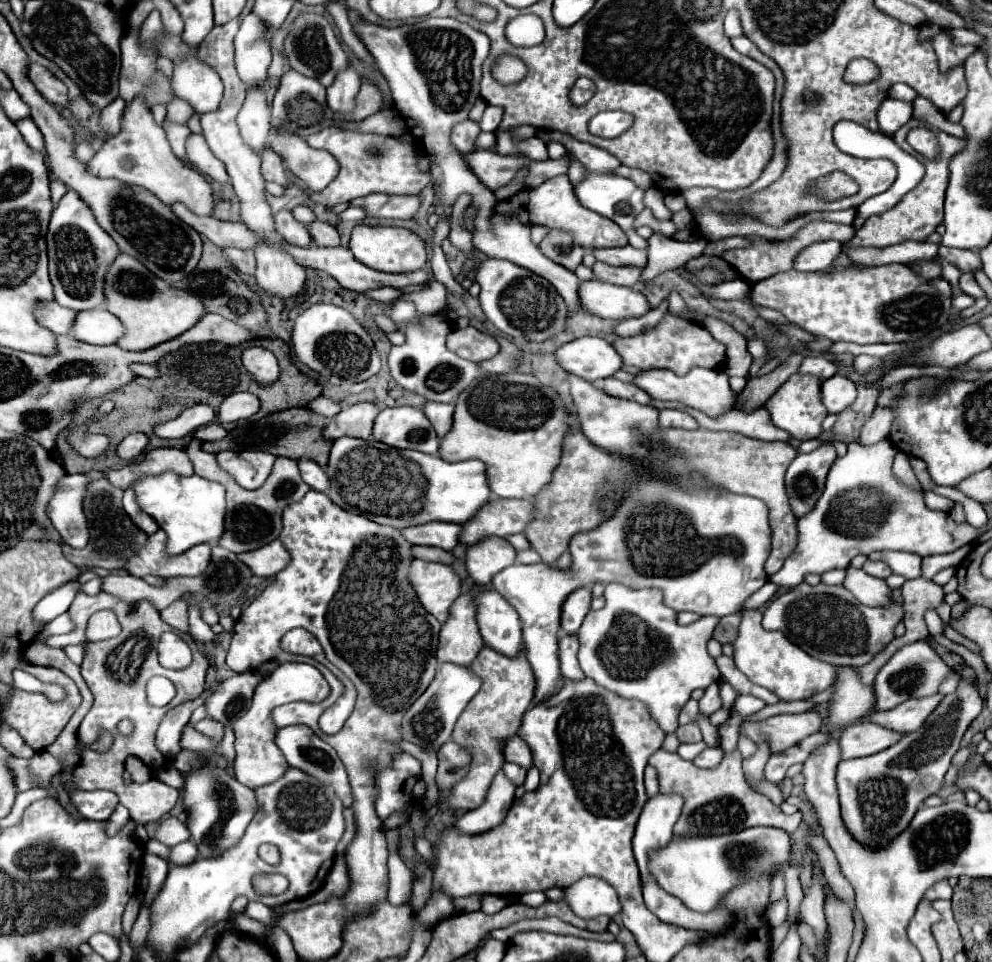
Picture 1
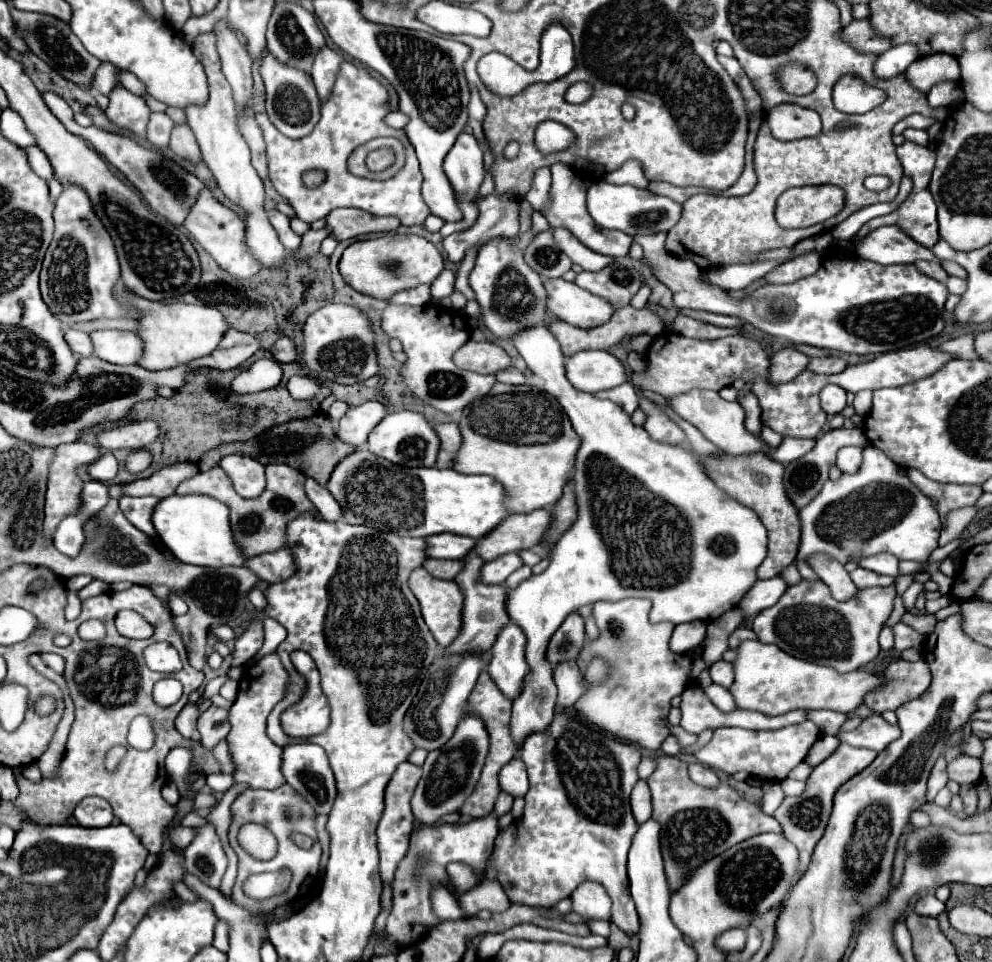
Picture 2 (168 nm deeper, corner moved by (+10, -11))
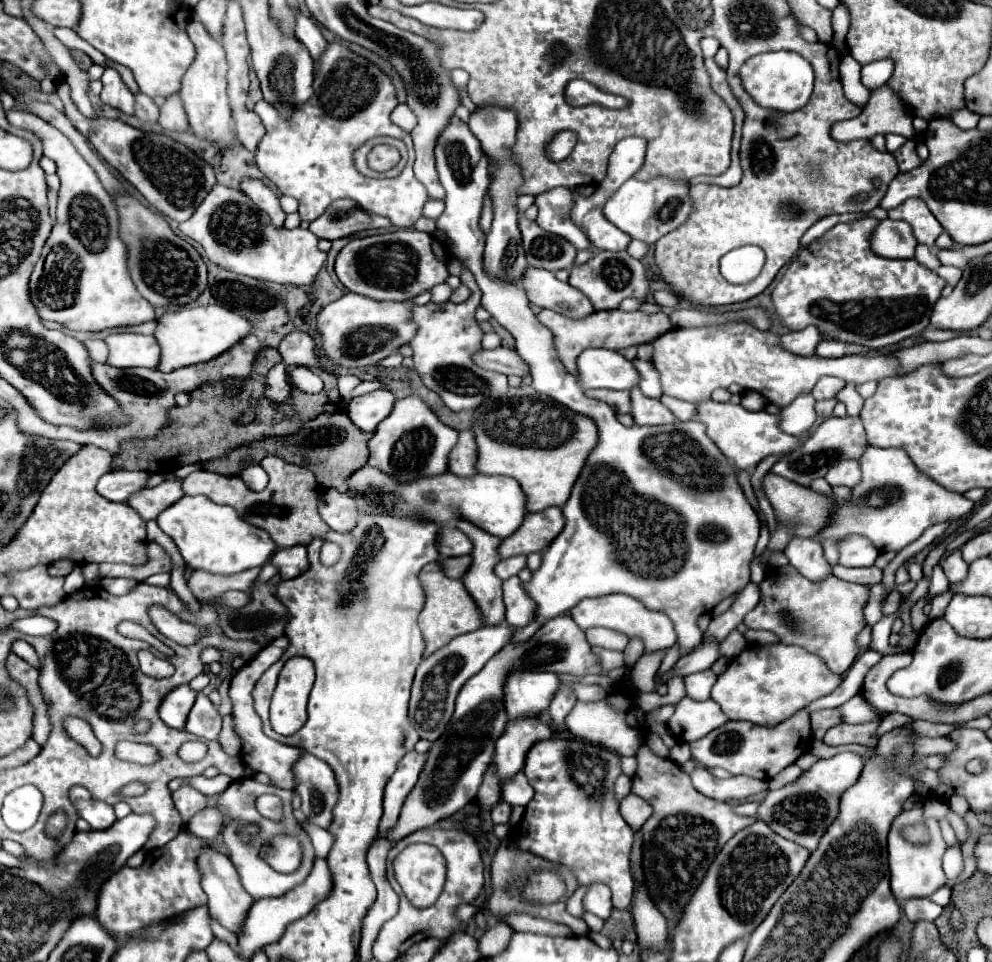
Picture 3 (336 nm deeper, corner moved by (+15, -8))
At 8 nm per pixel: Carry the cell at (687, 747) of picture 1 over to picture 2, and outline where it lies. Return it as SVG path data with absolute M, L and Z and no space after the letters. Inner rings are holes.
M811 720L781 730L761 730L761 732L745 730L745 728L717 728L713 732L713 738L699 752L695 752L695 760L725 774L735 774L745 770L751 776L775 782L775 780L785 780L787 774L799 762L803 762L803 758L807 756L809 748L817 738L819 738L819 728Z

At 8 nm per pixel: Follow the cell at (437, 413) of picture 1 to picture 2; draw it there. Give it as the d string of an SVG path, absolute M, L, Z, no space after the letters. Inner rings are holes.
M447 422L447 424L437 424L435 430L437 430L439 438L441 438L441 450L439 450L439 458L437 458L437 468L453 468L455 454L461 448L459 426L455 422Z

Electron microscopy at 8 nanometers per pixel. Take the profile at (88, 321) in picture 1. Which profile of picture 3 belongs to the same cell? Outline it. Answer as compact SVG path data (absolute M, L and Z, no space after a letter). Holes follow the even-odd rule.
M114 333L104 339L108 343L108 363L112 367L156 367L160 357L160 347L154 337L134 335L134 333Z

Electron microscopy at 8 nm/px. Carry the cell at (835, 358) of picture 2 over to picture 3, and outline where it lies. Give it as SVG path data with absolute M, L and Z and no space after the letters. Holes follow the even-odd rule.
M820 341L816 347L816 355L820 357L846 357L846 355L854 355L854 353L868 353L870 349L866 347L858 347L858 345L850 345L850 343L842 343L842 341Z

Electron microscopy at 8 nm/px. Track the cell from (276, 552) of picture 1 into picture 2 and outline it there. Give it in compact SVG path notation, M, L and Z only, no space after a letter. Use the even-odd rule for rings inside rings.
M281 548L277 552L253 556L253 558L249 558L247 568L253 570L261 580L265 580L269 584L283 582L289 576L293 576L293 572L297 570L293 552L289 548Z

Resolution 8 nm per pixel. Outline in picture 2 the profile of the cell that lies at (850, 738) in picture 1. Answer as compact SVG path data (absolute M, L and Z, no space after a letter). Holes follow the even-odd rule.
M845 742L839 744L837 752L833 752L825 762L821 762L819 766L813 768L811 776L807 778L807 788L803 790L801 796L787 796L781 806L773 812L773 818L781 824L783 836L797 846L799 850L799 858L801 858L801 872L807 870L811 854L815 844L821 840L829 816L831 816L831 806L833 806L833 794L837 792L837 788L841 784L845 784L847 780L851 780L855 774L859 774L861 770L865 770L873 760L875 760L877 752L875 750L865 750L865 748L853 748Z

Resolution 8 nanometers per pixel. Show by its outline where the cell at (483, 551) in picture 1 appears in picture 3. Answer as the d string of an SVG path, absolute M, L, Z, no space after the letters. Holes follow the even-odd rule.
M514 555L512 559L502 559L502 561L494 567L494 571L496 571L496 575L504 581L504 579L508 579L508 577L512 577L512 575L518 575L518 571L520 571L522 567L526 567L526 557L524 557L524 555Z

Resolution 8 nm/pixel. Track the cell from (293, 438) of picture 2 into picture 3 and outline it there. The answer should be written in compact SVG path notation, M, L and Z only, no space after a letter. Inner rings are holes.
M322 413L316 419L312 419L310 423L304 423L298 433L292 433L286 437L268 437L268 439L252 441L248 445L240 445L222 457L204 461L202 467L206 471L214 471L214 473L222 473L222 475L238 475L244 459L252 457L256 463L260 463L266 455L276 455L276 457L282 457L286 461L306 465L316 475L316 481L320 487L334 487L334 489L346 493L344 479L368 461L366 443L370 437L372 437L372 433L362 433L348 419L346 413Z

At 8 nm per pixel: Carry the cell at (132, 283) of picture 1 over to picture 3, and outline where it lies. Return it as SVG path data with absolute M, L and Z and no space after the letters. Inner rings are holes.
M220 305L182 307L178 311L166 311L158 319L158 327L154 331L154 337L160 343L160 363L156 369L170 373L178 367L214 359L232 345L236 345L246 333L250 333L250 329L252 323Z

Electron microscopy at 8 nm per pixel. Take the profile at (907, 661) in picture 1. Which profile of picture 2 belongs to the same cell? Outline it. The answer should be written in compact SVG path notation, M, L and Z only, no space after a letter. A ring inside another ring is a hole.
M745 640L737 648L737 660L735 660L735 682L729 686L729 692L735 698L737 708L741 710L757 710L765 716L781 716L791 710L801 708L805 702L819 702L819 704L807 704L803 708L807 710L819 710L829 708L837 712L851 712L857 706L863 704L863 698L869 690L875 690L883 678L855 670L841 674L829 666L819 666L813 662L805 662L799 658L793 658L779 650L779 646L763 644L759 640Z

